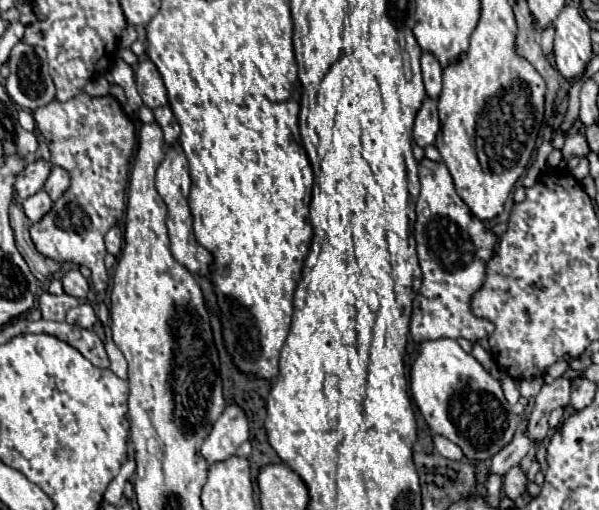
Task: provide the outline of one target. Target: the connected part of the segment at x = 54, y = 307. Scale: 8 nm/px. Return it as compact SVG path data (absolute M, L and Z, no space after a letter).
M44 292L40 296L40 310L44 320L54 320L54 322L64 322L66 312L78 304L78 298L62 294L62 296L52 296Z

